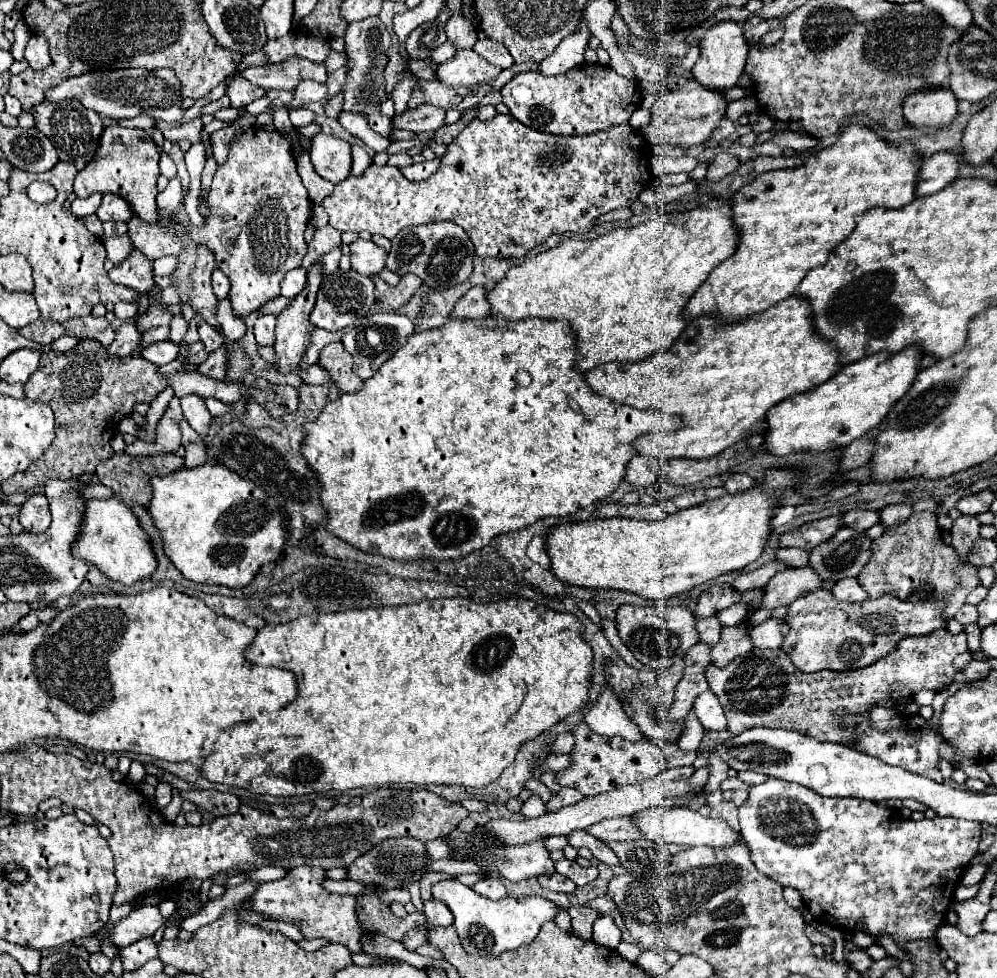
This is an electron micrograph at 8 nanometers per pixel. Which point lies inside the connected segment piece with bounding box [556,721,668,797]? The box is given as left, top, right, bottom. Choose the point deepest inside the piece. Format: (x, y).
(598, 764)

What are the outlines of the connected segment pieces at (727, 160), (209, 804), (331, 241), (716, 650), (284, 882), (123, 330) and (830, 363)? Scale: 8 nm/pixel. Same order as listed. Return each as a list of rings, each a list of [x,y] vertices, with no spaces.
[[[720,153],[714,157],[714,161],[708,165],[708,171],[706,171],[706,181],[714,183],[714,181],[720,181],[722,177],[730,175],[736,167],[740,165],[740,161],[730,155],[730,153]]]
[[[178,791],[182,799],[194,799],[194,803],[200,803],[202,809],[210,811],[212,815],[232,815],[240,809],[240,801],[232,793],[220,793],[220,791]]]
[[[330,225],[318,227],[312,243],[308,243],[308,255],[304,259],[306,261],[304,267],[308,269],[312,265],[312,261],[316,261],[318,257],[322,257],[322,253],[328,253],[332,247],[338,247],[338,245],[340,245],[340,231],[336,231]]]
[[[742,623],[736,627],[724,627],[722,629],[722,637],[720,637],[718,645],[710,649],[710,657],[712,657],[712,663],[716,667],[726,667],[736,657],[740,657],[742,653],[748,653],[752,649],[754,647],[750,645],[746,623]]]
[[[298,867],[288,873],[288,877],[262,883],[258,891],[252,895],[252,907],[256,913],[266,913],[274,917],[274,921],[286,921],[300,927],[300,931],[306,935],[306,939],[326,937],[334,943],[342,943],[352,953],[362,953],[360,937],[362,929],[356,919],[356,899],[350,895],[334,895],[322,889],[324,881],[324,869],[314,867]]]
[[[126,321],[122,327],[116,329],[116,337],[114,337],[112,345],[106,347],[106,351],[112,357],[126,357],[126,355],[130,355],[130,351],[134,347],[138,347],[138,343],[140,343],[140,331],[136,329],[136,323]]]
[[[790,295],[768,311],[738,323],[722,325],[710,315],[700,317],[682,331],[682,335],[668,351],[638,363],[604,363],[588,371],[584,377],[596,395],[608,397],[614,403],[624,403],[636,409],[658,409],[682,419],[682,425],[676,431],[666,433],[660,429],[634,441],[640,455],[652,455],[660,463],[668,463],[670,459],[708,459],[738,443],[740,439],[764,433],[766,411],[770,407],[778,405],[790,395],[804,393],[816,385],[822,385],[838,371],[838,349],[814,333],[810,321],[810,305],[806,299]]]

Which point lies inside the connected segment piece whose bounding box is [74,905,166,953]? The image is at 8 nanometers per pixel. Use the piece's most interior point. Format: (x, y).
(142, 922)

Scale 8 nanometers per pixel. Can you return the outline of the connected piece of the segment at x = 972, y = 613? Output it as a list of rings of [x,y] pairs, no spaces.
[[[964,605],[958,613],[956,613],[956,617],[954,619],[958,619],[962,625],[968,625],[968,623],[976,623],[976,619],[978,619],[978,611],[976,611],[976,607],[974,605]]]

